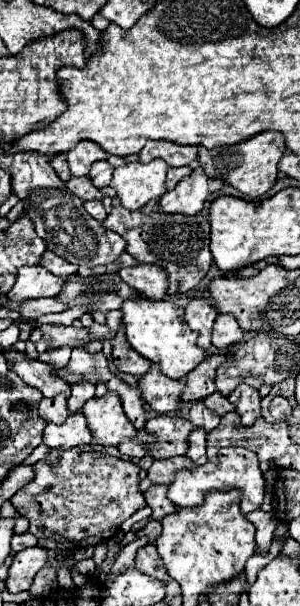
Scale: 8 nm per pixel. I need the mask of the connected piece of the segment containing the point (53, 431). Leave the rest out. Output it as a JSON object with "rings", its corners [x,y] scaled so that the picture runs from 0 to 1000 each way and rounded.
{"rings":[[[237,682],[223,695],[203,701],[157,698],[143,711],[143,731],[170,741],[223,741],[223,738],[303,731],[303,715],[290,711],[290,698],[277,685]]]}

